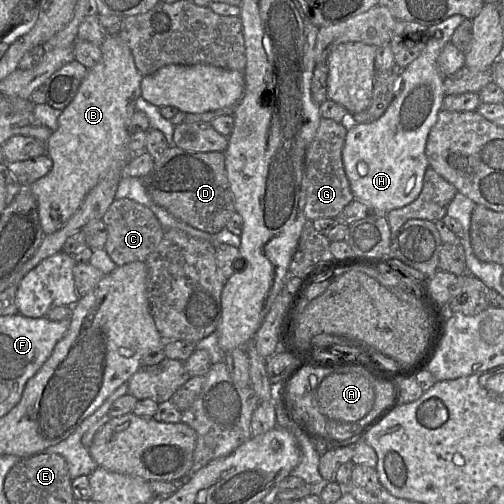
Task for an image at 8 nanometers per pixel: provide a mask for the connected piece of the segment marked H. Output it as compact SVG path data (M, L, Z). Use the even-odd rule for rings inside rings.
M453 15L431 26L433 36L421 54L401 69L403 87L378 120L347 124L342 162L351 191L355 200L373 208L376 213L387 214L402 208L415 201L422 191L424 175L429 167L426 143L445 97L445 78L439 72L437 59L464 19L461 15Z

